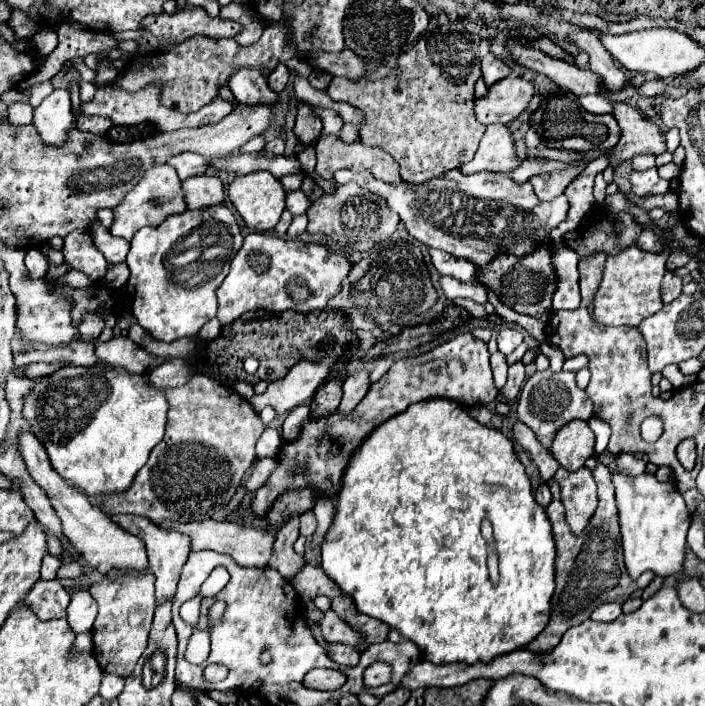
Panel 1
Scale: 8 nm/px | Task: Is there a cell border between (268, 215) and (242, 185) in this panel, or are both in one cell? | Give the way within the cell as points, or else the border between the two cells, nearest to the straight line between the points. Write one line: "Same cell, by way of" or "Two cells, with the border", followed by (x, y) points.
Same cell, by way of (263, 203)

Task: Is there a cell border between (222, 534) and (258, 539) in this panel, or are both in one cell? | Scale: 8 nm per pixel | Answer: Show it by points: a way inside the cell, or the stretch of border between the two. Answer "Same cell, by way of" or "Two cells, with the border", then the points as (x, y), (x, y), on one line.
Same cell, by way of (240, 539)

